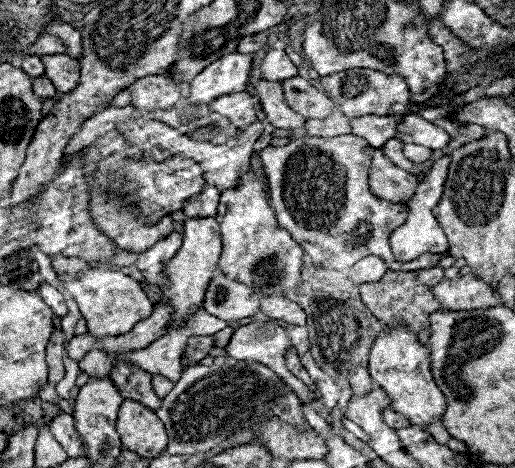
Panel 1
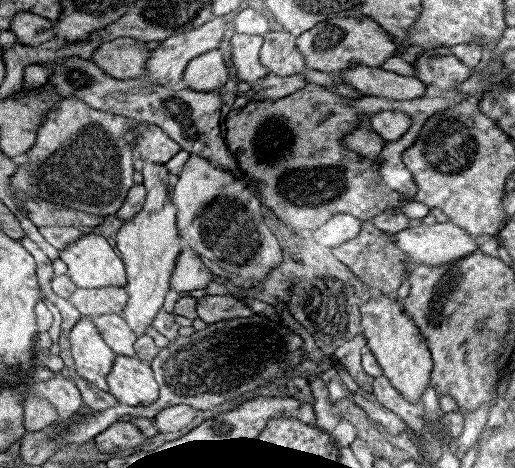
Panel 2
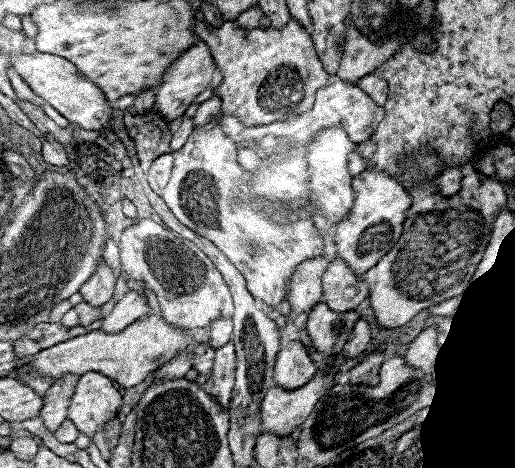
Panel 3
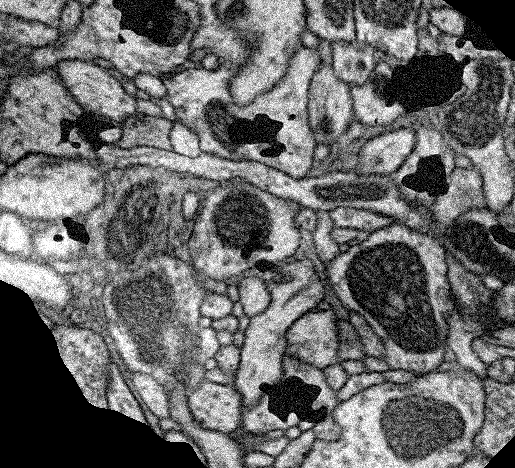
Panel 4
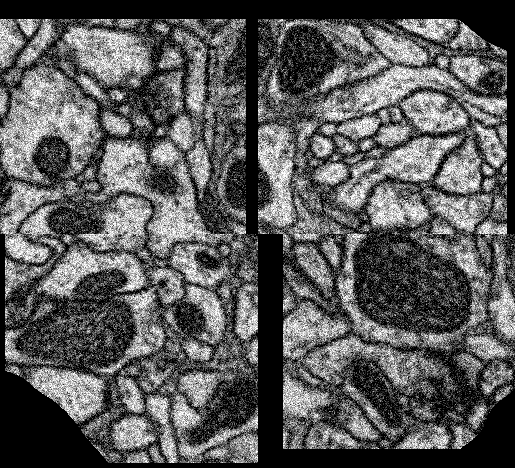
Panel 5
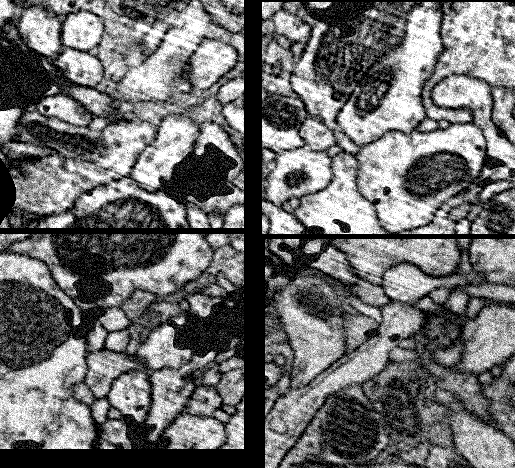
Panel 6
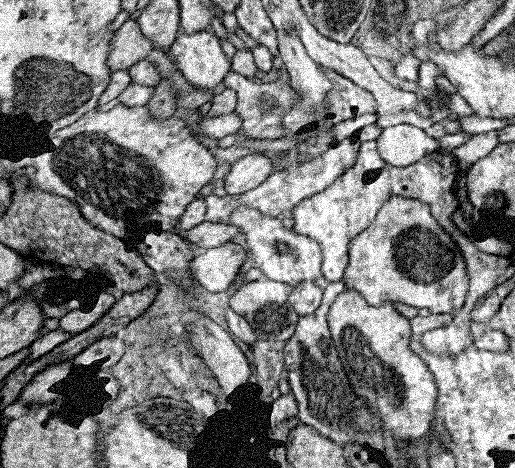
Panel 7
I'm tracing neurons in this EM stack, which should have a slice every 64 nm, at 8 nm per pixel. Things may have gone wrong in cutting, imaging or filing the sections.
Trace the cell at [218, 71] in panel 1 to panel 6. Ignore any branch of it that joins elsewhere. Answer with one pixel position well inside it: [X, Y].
[162, 164]

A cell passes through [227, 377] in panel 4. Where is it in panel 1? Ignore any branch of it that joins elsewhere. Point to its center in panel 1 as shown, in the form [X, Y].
[161, 386]

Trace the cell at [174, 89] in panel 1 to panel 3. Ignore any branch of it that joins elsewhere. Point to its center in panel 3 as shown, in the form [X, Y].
[277, 454]

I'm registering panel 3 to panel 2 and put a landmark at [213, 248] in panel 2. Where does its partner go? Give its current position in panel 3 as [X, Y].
[163, 279]

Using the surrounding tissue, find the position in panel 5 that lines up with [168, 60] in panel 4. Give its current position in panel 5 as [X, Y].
[85, 151]

